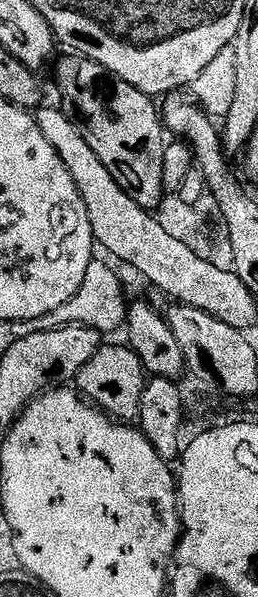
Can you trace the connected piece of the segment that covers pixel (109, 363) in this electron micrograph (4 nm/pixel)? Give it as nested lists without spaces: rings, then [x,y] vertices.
[[[103,344],[78,373],[76,389],[87,402],[93,403],[111,418],[122,423],[134,423],[140,415],[140,403],[144,399],[148,374],[140,363],[140,355],[136,355],[129,344],[121,344]]]

